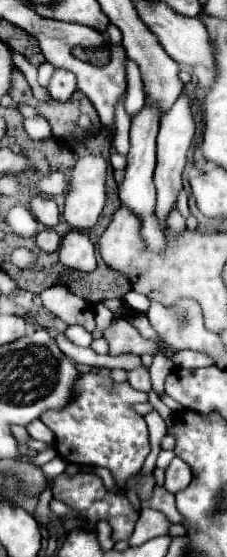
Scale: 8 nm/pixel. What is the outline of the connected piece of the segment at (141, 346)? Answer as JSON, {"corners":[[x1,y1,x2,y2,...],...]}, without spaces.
{"corners":[[113,317,113,321,109,323,105,337,111,349,111,355,121,355,121,353,133,353,133,355,143,355,143,353,155,353,157,351,157,343,163,343,161,339,157,341,149,341,139,337,137,329,133,329,125,319]]}

